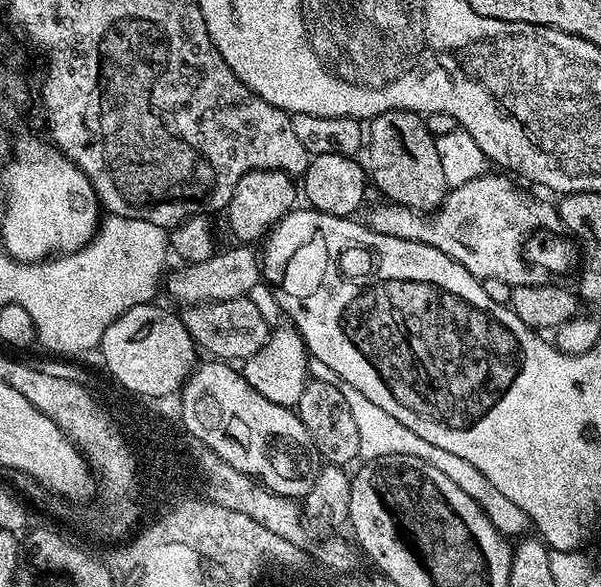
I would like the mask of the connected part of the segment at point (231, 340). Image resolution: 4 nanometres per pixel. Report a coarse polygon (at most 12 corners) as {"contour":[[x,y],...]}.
{"contour":[[248,297],[192,305],[181,317],[214,359],[243,362],[269,340]]}

